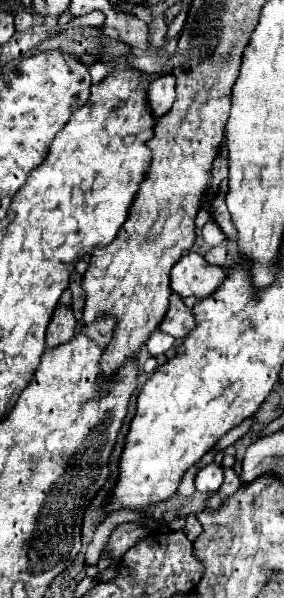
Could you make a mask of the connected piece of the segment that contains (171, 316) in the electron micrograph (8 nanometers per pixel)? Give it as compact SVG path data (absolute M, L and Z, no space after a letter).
M171 294L169 310L167 310L165 320L161 322L159 330L163 330L165 334L171 334L171 336L183 340L193 328L195 328L195 318L193 318L191 308L187 308L187 306L181 302L181 296Z

